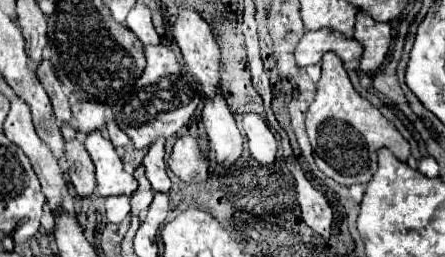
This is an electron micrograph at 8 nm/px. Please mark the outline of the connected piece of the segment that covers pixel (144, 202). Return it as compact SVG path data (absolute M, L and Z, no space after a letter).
M142 166L136 168L134 178L138 180L138 190L136 190L136 192L132 194L132 198L130 198L130 200L132 200L132 214L138 216L140 220L144 220L144 218L146 218L146 212L148 212L148 206L150 206L150 202L152 202L154 196L152 196L150 182L148 182Z

